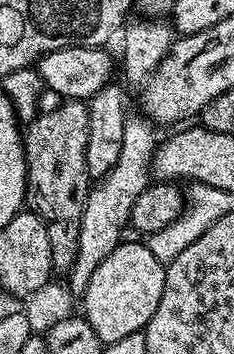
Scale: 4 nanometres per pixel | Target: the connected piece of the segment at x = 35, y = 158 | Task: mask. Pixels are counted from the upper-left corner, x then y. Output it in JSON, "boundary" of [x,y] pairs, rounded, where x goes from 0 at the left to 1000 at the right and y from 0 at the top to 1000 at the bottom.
{"boundary":[[[274,282],[235,314],[192,316],[188,322],[167,319],[141,342],[111,347],[98,381],[98,415],[107,418],[107,452],[115,455],[115,556],[107,582],[128,602],[150,605],[192,633],[209,667],[209,701],[218,703],[218,746],[239,766],[299,766],[312,734],[329,734],[329,667],[346,667],[346,610],[363,599],[372,540],[380,534],[380,494],[363,463],[363,395],[380,395],[380,316],[372,314],[372,288],[355,282]]]}

